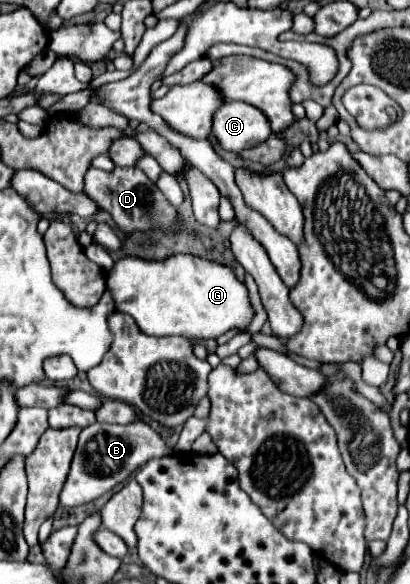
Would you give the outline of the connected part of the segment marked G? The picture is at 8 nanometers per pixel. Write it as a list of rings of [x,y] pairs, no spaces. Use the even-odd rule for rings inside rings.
[[[172,254],[164,260],[144,260],[138,256],[124,256],[108,270],[106,288],[110,290],[116,312],[124,312],[134,318],[136,326],[148,336],[186,336],[190,340],[218,338],[230,328],[248,328],[252,320],[252,306],[248,300],[248,290],[236,280],[228,266],[204,260],[192,254]]]

